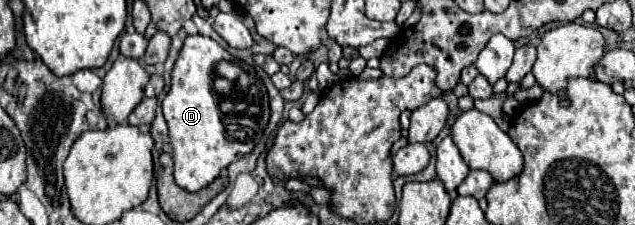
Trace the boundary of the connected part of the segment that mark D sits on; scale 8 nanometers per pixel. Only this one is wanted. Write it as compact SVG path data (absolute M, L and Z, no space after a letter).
M204 35L184 39L162 111L170 131L170 145L176 151L174 179L186 191L204 189L232 161L250 153L262 139L270 117L268 93L254 67L232 57Z

